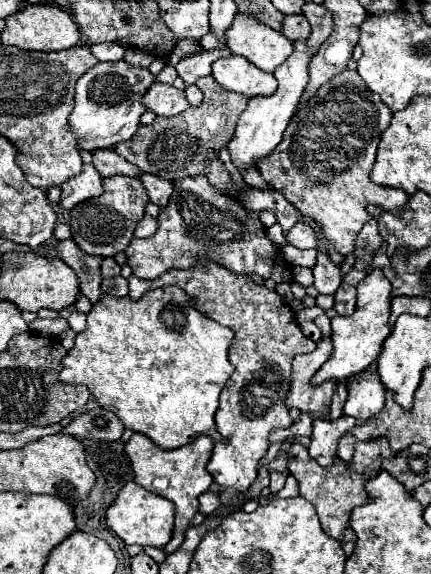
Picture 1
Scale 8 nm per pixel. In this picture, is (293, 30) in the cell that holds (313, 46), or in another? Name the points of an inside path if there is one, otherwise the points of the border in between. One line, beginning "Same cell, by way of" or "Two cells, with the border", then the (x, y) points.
Two cells, with the border (302, 14), (304, 15), (304, 17), (306, 17), (311, 27), (311, 33), (307, 40)

